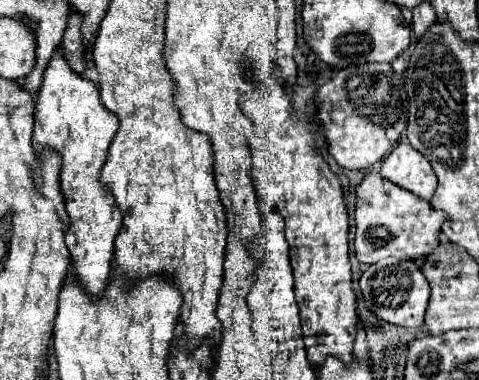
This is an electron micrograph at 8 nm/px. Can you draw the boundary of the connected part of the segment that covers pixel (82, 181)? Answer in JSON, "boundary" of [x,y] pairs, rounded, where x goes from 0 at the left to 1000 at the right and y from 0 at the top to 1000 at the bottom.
{"boundary":[[[119,126],[94,179],[90,221],[73,263],[69,384],[73,395],[106,384],[132,416],[127,500],[148,579],[136,611],[136,642],[148,663],[161,732],[194,779],[219,758],[223,732],[232,726],[236,637],[253,600],[253,558],[240,537],[232,495],[207,474],[232,368],[244,342],[248,311],[219,289],[203,221],[161,195],[132,147],[132,132]]]}

